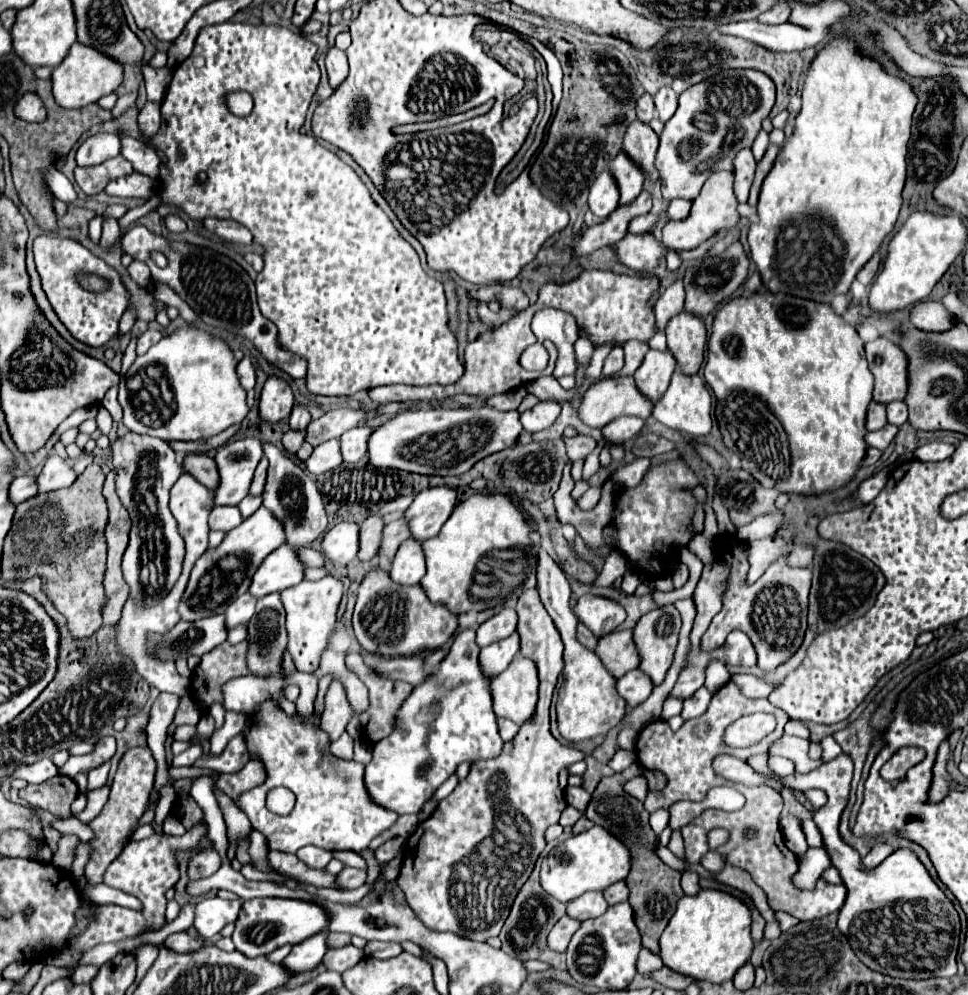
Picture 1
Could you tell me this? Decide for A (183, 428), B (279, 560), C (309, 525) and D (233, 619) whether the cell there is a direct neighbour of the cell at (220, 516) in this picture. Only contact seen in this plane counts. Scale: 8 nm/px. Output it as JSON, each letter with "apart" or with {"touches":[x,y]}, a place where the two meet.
{"A":"apart","B":"apart","C":"apart","D":"apart"}

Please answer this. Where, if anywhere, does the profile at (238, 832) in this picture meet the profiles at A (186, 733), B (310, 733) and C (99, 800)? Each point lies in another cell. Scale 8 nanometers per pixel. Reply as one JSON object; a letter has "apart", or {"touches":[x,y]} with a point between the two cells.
{"A":"apart","B":{"touches":[246,815]},"C":"apart"}

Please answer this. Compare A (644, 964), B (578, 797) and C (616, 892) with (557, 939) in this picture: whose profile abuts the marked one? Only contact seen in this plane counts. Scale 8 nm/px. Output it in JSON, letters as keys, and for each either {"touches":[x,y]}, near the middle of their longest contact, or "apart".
{"A":"apart","B":"apart","C":"apart"}

